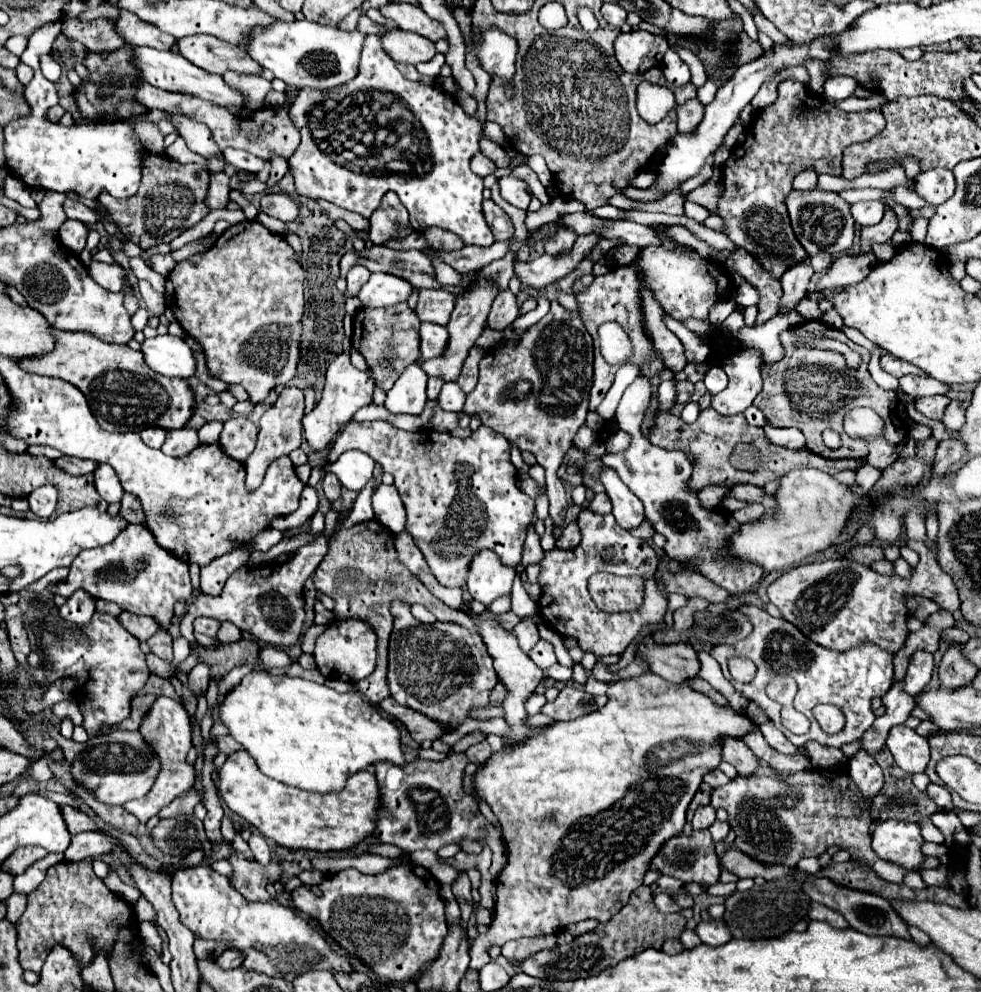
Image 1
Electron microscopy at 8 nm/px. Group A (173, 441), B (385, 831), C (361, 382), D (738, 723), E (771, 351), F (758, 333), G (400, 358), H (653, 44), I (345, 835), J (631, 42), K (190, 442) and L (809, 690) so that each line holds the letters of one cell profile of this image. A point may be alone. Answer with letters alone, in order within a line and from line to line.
A K
B
C
D
E F
G
H J
I
L

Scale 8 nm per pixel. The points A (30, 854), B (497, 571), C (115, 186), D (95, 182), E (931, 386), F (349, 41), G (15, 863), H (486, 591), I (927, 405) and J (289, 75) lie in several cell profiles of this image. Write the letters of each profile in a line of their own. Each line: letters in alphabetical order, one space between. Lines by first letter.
A G
B H
C D
E
F J
I

